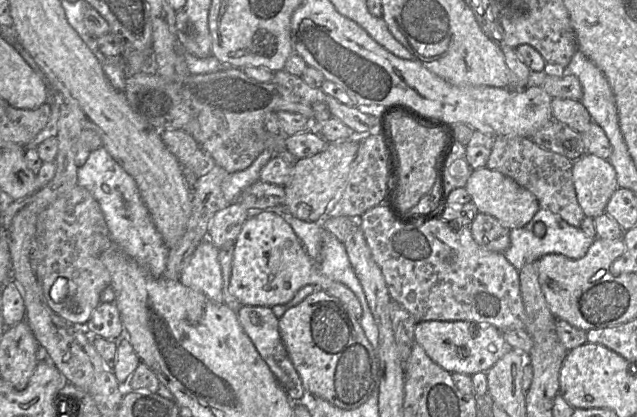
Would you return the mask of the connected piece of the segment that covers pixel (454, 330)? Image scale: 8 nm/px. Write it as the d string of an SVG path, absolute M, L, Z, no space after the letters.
M424 321L416 324L415 341L440 367L450 373L472 376L487 372L508 350L500 331L490 324L474 321Z

